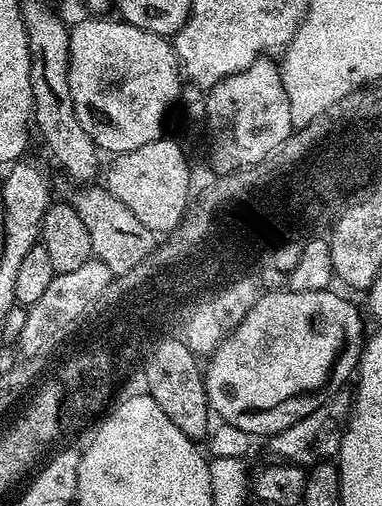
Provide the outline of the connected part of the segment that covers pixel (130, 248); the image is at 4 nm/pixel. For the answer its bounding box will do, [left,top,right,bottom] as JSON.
[66,183,158,274]

